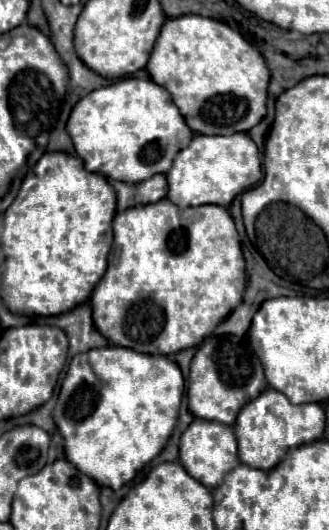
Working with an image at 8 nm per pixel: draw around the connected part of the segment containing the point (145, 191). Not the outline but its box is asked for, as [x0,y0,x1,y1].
[136,175,166,203]

